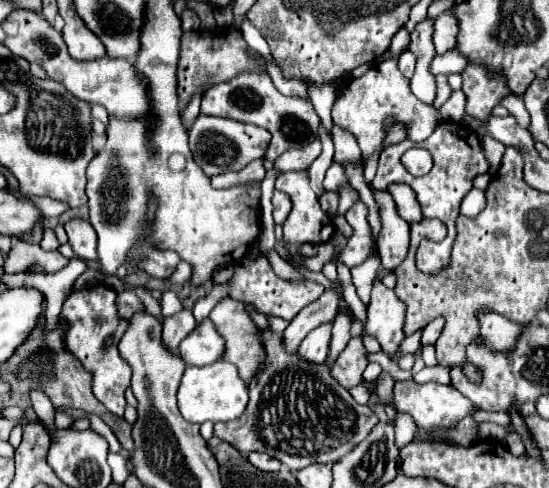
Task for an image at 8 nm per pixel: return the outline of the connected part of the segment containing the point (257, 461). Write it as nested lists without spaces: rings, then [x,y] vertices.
[[[251,453],[247,459],[253,467],[257,467],[261,471],[279,471],[279,467],[281,467],[281,463],[275,461],[275,457],[265,455],[265,453]]]

